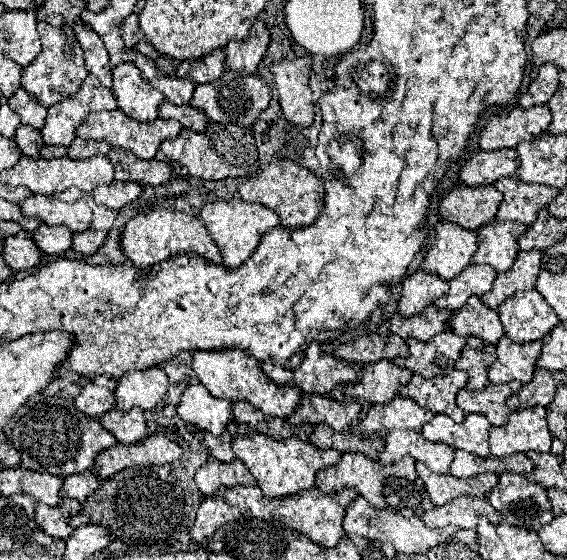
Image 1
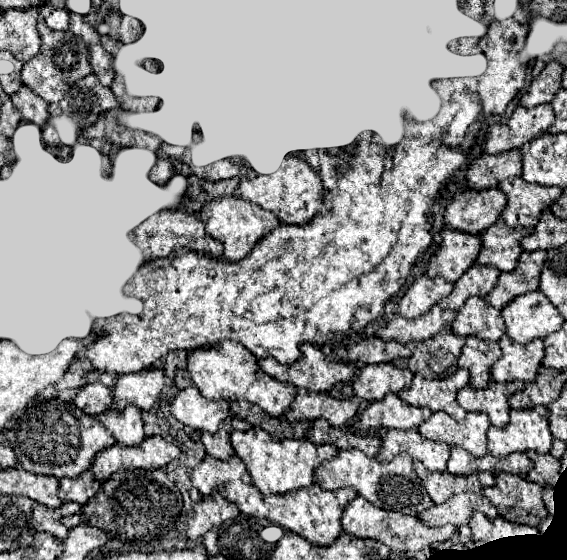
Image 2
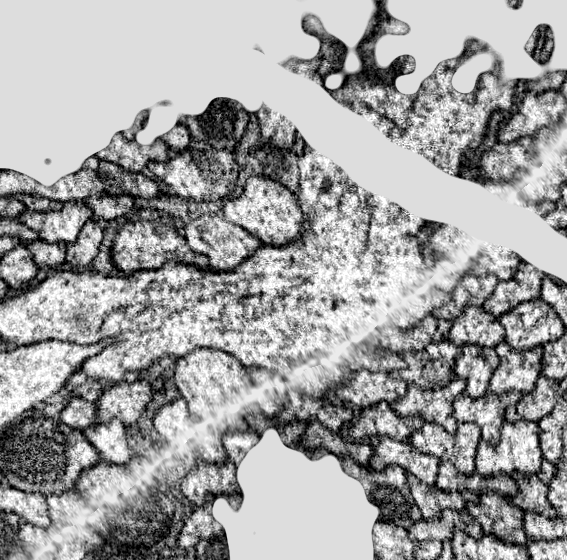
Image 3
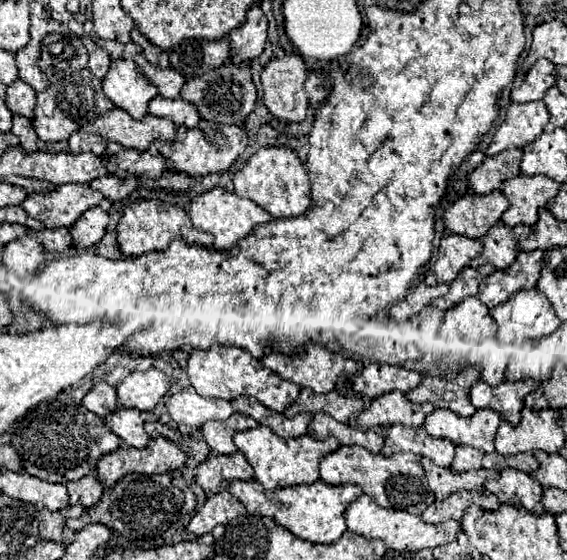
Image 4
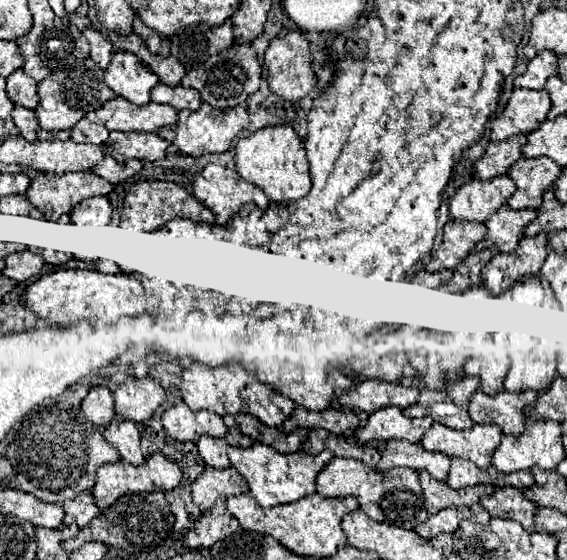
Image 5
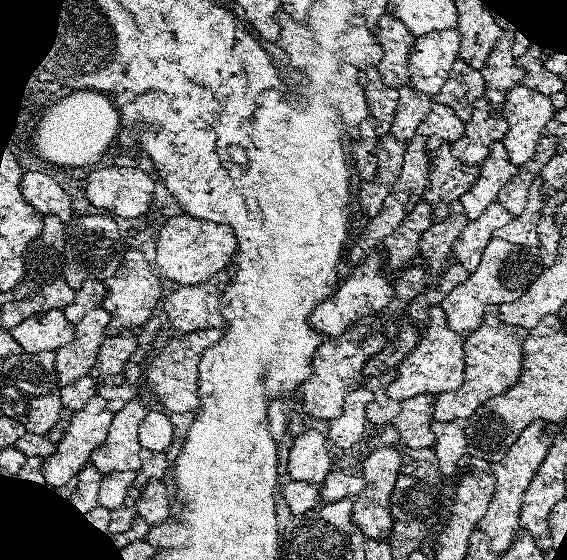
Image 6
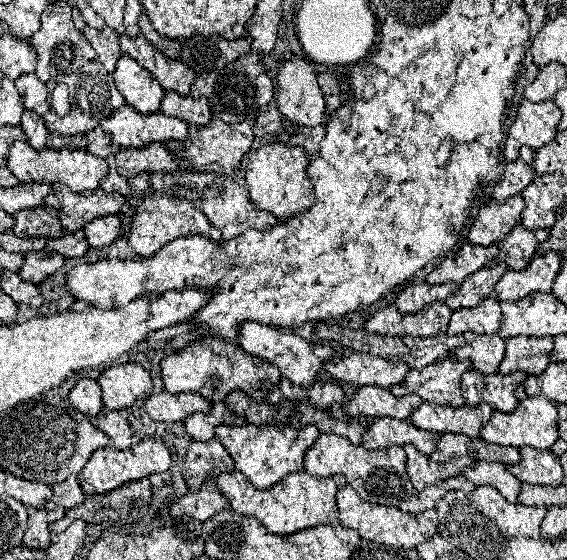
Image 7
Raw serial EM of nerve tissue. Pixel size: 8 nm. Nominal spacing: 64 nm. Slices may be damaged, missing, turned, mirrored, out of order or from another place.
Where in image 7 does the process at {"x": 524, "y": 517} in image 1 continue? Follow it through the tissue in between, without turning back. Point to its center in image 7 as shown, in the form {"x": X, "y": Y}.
{"x": 494, "y": 474}

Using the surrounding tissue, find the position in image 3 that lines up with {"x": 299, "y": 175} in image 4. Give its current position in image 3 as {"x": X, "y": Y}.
{"x": 289, "y": 204}

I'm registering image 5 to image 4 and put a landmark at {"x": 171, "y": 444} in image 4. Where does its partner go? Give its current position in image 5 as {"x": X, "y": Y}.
{"x": 169, "y": 460}

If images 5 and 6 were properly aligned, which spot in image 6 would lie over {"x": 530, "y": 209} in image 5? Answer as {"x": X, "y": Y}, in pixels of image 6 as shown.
{"x": 351, "y": 19}

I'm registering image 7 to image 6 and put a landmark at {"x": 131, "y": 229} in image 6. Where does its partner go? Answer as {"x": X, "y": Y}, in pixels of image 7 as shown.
{"x": 270, "y": 118}

